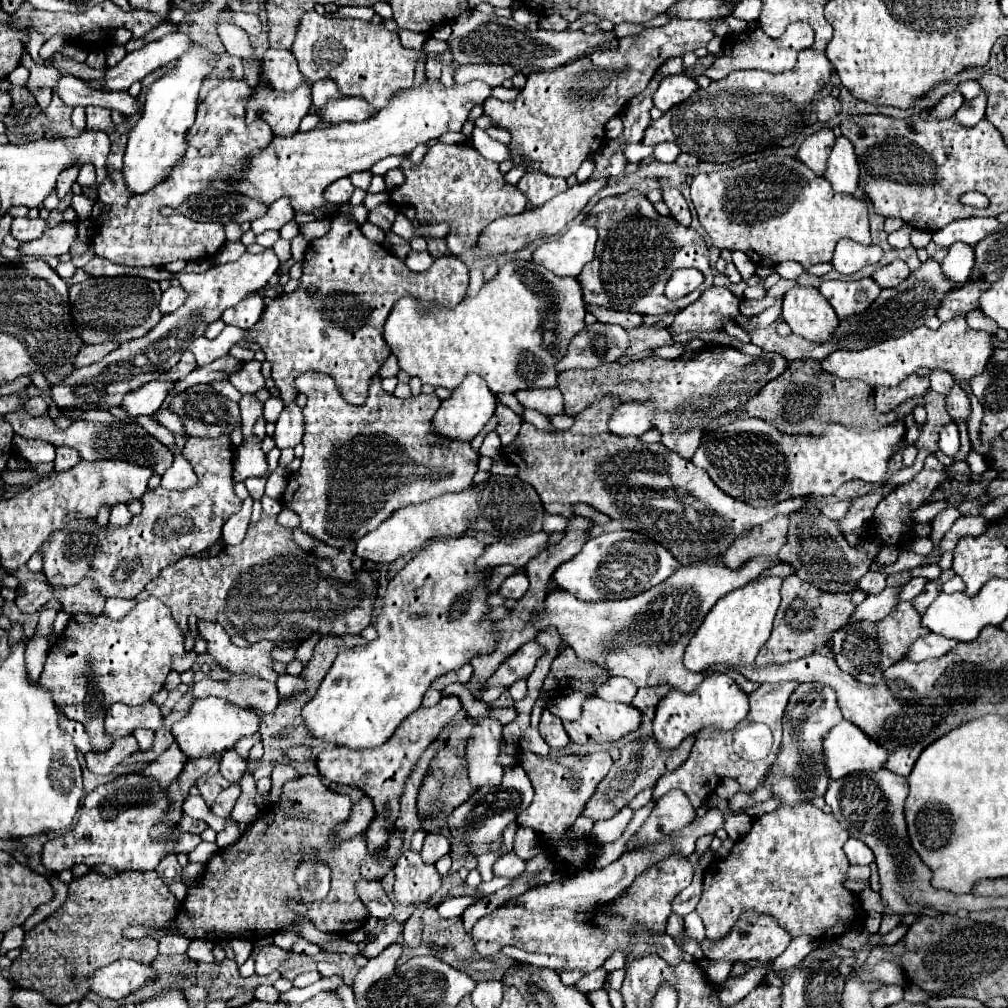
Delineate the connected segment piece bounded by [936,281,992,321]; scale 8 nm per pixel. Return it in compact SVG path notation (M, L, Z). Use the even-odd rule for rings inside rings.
M978 281L964 285L962 289L950 291L946 301L942 301L942 305L938 307L938 319L940 321L950 321L954 317L966 317L970 311L978 309L978 295L989 289L992 283L988 281Z

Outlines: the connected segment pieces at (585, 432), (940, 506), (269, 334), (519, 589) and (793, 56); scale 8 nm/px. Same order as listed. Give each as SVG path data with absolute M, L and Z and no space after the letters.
M604 397L584 409L576 415L574 427L570 427L566 433L544 433L538 431L532 423L522 423L520 433L516 435L514 443L504 451L504 457L516 465L518 477L538 491L542 497L542 503L548 513L556 513L562 517L572 517L574 507L580 503L592 505L596 511L606 513L610 519L620 521L626 529L638 531L652 541L664 545L682 565L694 565L694 563L720 563L724 551L736 541L740 535L748 535L756 525L770 521L776 515L790 515L798 511L804 505L802 497L786 499L782 503L776 503L772 507L752 507L746 505L730 495L726 495L720 487L714 485L714 481L708 477L708 473L690 461L678 457L676 453L670 453L664 445L648 445L642 443L638 437L614 437L606 429L606 421L610 413L614 411L614 399Z
M940 499L940 501L932 501L932 503L928 503L928 505L924 505L922 509L918 509L918 513L914 515L914 519L918 519L918 521L922 521L922 523L928 523L928 521L932 521L940 511L944 511L946 507L950 505L950 501L948 499Z
M340 205L334 211L326 213L326 209L314 209L314 217L330 217L330 231L308 243L302 261L302 277L300 283L316 283L318 293L308 295L304 289L296 289L292 293L282 293L274 297L270 307L264 311L264 319L250 329L254 341L266 353L266 359L272 365L272 379L280 389L280 397L284 405L292 405L296 401L298 389L294 379L300 373L326 373L336 381L340 395L352 405L362 405L368 397L368 385L374 373L386 361L388 345L384 341L384 323L400 297L416 297L424 309L434 305L456 307L468 289L468 267L456 257L436 257L434 265L422 273L410 271L404 261L384 249L380 243L366 239L360 231L360 225L350 217L352 205Z
M516 571L514 575L510 575L510 577L506 577L502 581L502 585L498 587L498 593L502 597L506 597L506 599L510 599L510 597L512 599L520 599L526 593L526 589L528 589L526 573L524 571Z
M792 23L788 25L788 29L784 31L784 35L780 39L772 39L768 37L762 29L754 29L750 33L744 35L746 39L734 39L728 37L724 41L724 53L712 63L712 67L706 69L706 77L710 77L712 81L718 81L722 77L726 77L728 73L732 71L738 71L738 69L760 69L760 71L770 71L770 73L782 73L782 71L788 71L796 65L796 59L798 59L798 53L808 49L814 41L814 31L810 29L808 23Z

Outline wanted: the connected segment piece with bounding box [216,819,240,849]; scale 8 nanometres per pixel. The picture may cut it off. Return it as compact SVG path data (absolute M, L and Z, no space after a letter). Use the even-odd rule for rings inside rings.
M228 819L228 825L226 825L226 829L224 829L222 833L218 833L216 843L218 843L218 847L220 847L220 849L224 849L224 847L228 847L228 845L236 843L236 841L238 841L238 837L240 837L240 833L238 833L236 821Z

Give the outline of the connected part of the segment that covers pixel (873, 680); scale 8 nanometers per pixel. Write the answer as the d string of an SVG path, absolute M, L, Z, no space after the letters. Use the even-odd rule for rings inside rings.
M906 601L906 603L900 603L896 607L896 611L888 617L884 617L882 621L878 623L868 623L868 621L860 621L858 625L846 625L842 627L834 639L832 639L832 651L834 651L834 659L838 663L838 667L852 675L854 679L858 679L860 683L866 683L866 685L876 685L880 679L882 679L882 673L898 663L906 653L908 653L908 647L928 635L930 631L920 623L920 615L916 613L916 609Z

